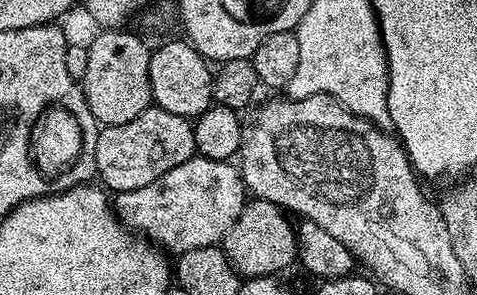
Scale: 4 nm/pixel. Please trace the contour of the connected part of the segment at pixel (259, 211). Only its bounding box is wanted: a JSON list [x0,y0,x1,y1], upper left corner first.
[220,198,298,279]

